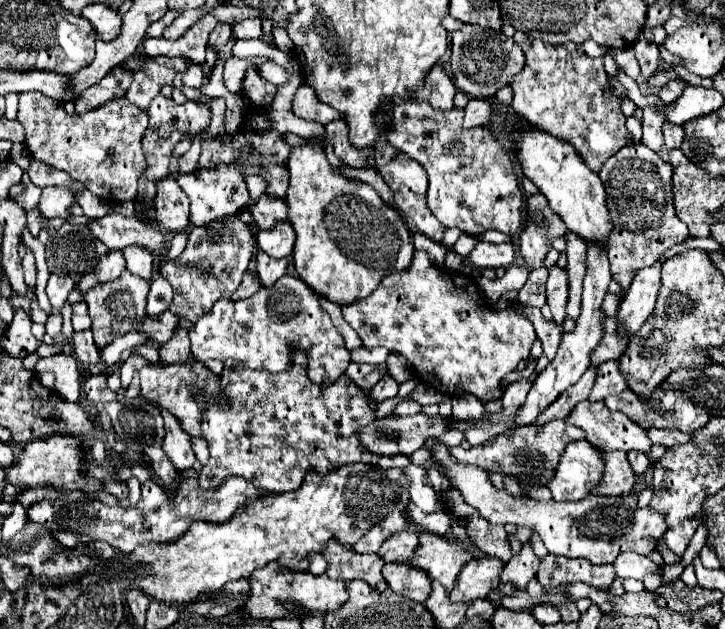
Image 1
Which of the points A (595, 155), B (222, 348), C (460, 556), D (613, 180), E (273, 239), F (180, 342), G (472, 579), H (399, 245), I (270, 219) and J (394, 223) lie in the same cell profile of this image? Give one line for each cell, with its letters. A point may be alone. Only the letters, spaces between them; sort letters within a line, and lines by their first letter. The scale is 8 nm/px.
A
B
C
D
E
F
G
H J
I

